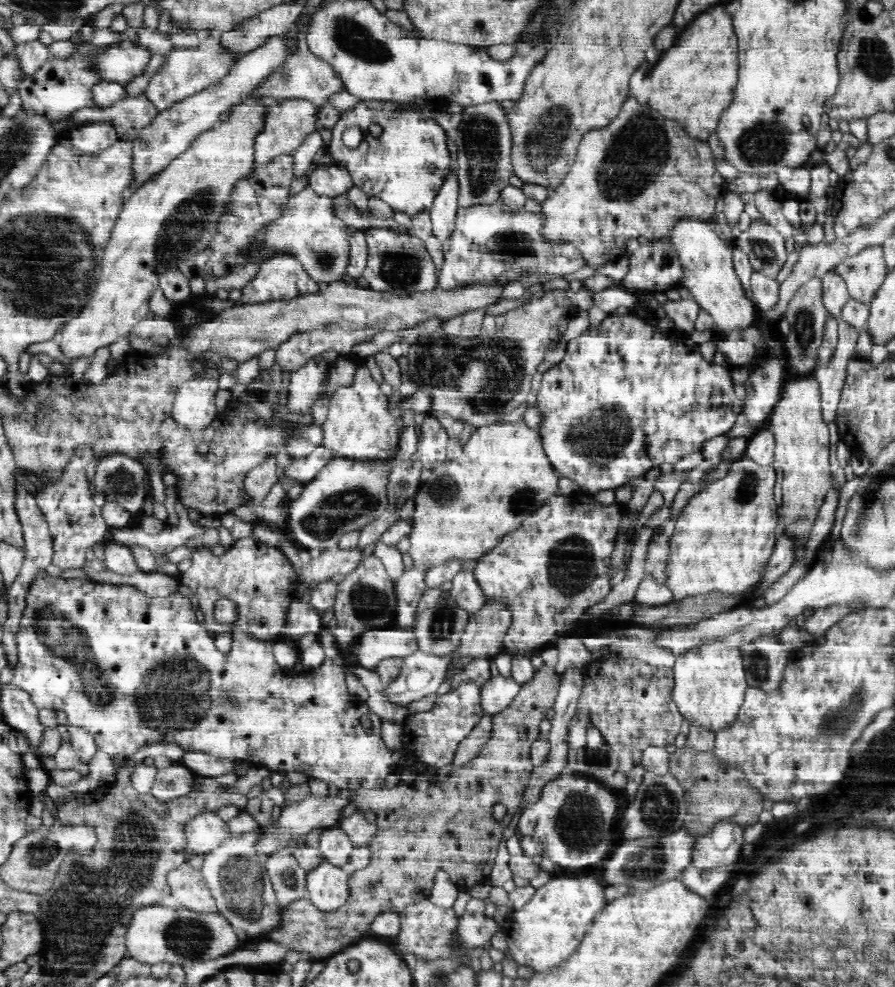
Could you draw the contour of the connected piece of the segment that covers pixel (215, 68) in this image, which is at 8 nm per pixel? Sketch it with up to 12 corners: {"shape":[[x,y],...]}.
{"shape":[[217,34],[178,48],[149,76],[147,96],[170,107],[220,78],[232,60]]}

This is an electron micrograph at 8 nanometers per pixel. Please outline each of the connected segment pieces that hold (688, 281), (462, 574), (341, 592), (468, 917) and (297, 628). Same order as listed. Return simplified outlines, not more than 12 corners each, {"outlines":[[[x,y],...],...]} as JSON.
{"outlines":[[[672,220],[680,285],[734,333],[755,307],[711,222]],[[460,569],[451,594],[470,613],[489,600],[474,569]],[[376,553],[340,581],[330,631],[345,655],[395,626],[396,582]],[[465,913],[460,939],[470,947],[490,941],[502,926],[488,914]],[[296,599],[283,634],[292,641],[322,630],[321,611]]]}

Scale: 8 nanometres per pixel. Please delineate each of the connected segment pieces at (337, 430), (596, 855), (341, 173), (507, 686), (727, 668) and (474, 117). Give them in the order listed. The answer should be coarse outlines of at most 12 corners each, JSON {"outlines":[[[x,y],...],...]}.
{"outlines":[[[360,363],[320,424],[338,456],[394,456],[400,424]],[[564,772],[526,808],[523,855],[558,871],[601,864],[620,808],[607,786]],[[331,162],[315,167],[308,178],[318,196],[348,193],[349,173]],[[512,677],[487,678],[479,687],[482,717],[503,712],[518,692]],[[690,646],[673,664],[673,695],[690,723],[714,730],[747,687],[741,648]],[[500,100],[464,107],[454,131],[459,205],[499,202],[515,139]]]}

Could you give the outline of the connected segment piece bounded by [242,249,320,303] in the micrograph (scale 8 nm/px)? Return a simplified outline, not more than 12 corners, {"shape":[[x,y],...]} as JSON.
{"shape":[[273,250],[243,287],[242,302],[315,291],[300,260]]}

